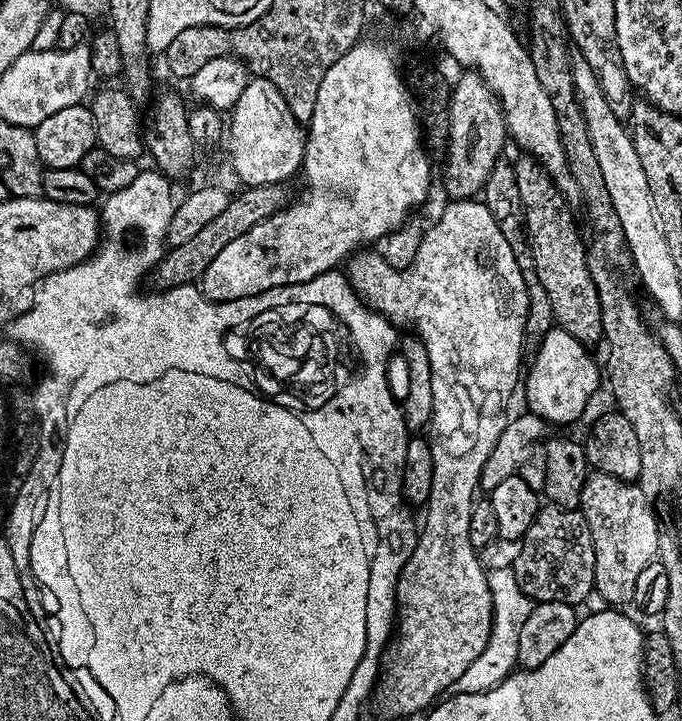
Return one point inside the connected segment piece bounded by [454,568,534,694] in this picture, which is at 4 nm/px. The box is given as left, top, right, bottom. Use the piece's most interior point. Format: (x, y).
(511, 605)

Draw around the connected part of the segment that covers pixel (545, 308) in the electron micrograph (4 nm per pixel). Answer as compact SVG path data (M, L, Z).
M501 158L493 166L491 176L482 191L482 203L490 210L490 214L494 214L494 222L498 222L498 230L502 230L506 242L510 242L510 250L514 250L514 258L522 270L522 278L526 282L526 294L528 295L524 352L535 354L542 338L546 338L546 334L554 326L554 310L550 306L550 294L546 294L541 280L538 279L538 270L534 270L532 247L528 241L528 230L524 222L524 207L518 198L517 178L511 161L508 163Z

